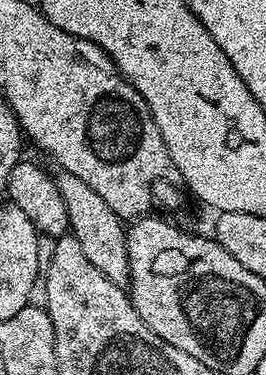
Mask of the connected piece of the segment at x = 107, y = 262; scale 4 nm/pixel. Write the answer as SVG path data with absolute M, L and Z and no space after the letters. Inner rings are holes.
M63 174L58 179L59 191L65 200L65 212L69 212L69 224L72 234L81 243L81 249L85 251L85 256L92 262L99 271L105 272L113 284L121 287L128 285L131 272L129 270L129 256L127 255L127 230L124 219L119 217L89 184L83 180L77 180L77 176Z

